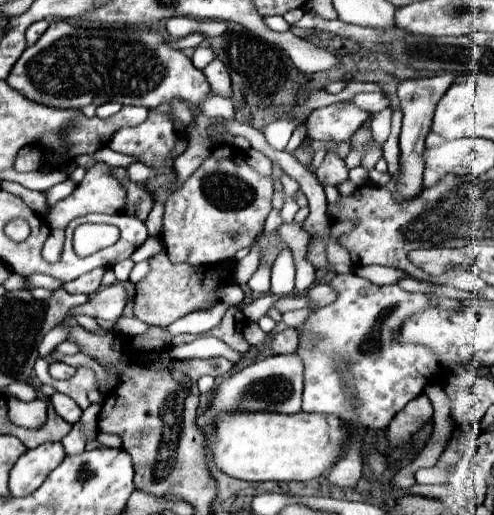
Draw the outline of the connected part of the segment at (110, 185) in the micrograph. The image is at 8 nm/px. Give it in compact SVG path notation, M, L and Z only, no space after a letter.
M96 163L94 167L90 167L88 173L84 175L82 183L72 191L72 195L58 201L50 209L50 213L46 215L48 227L50 229L66 229L72 219L88 215L88 213L108 213L108 215L124 213L124 209L126 209L126 189L120 185L120 181L110 171L112 171L112 167L106 165L106 163Z

